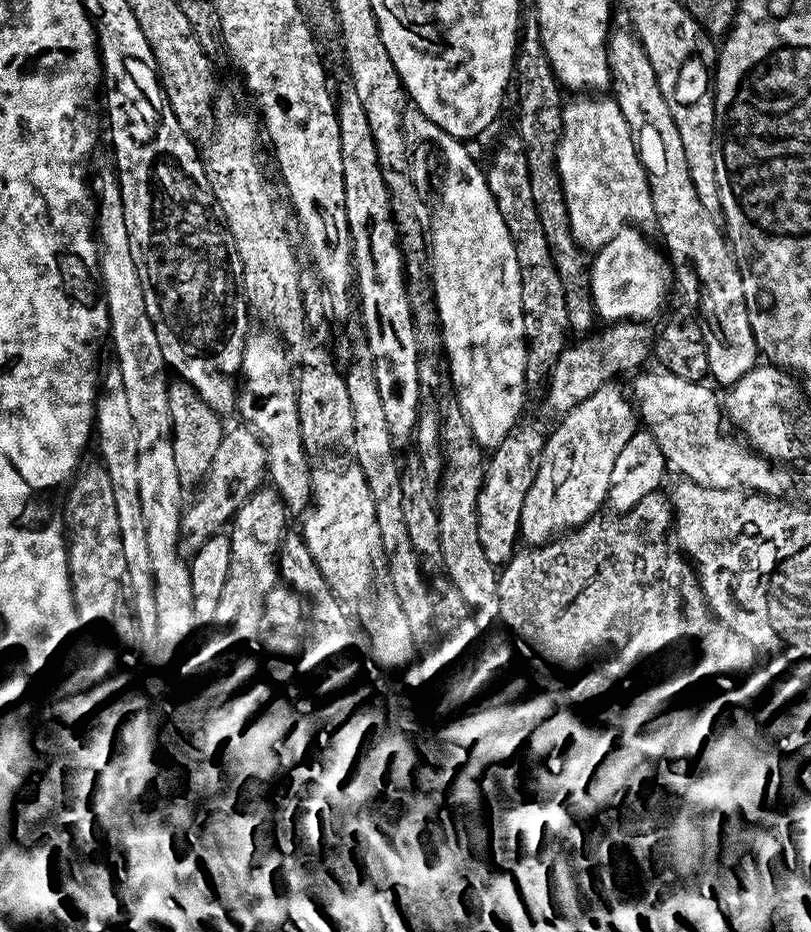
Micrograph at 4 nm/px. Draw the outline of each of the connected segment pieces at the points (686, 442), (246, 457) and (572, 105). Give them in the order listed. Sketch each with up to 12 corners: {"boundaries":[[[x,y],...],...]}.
{"boundaries":[[[673,372],[630,396],[667,467],[780,498],[788,472],[726,427],[721,397]],[[229,427],[196,501],[183,509],[185,553],[217,535],[265,483],[265,443]],[[615,99],[564,104],[556,169],[570,230],[599,250],[654,220]]]}

